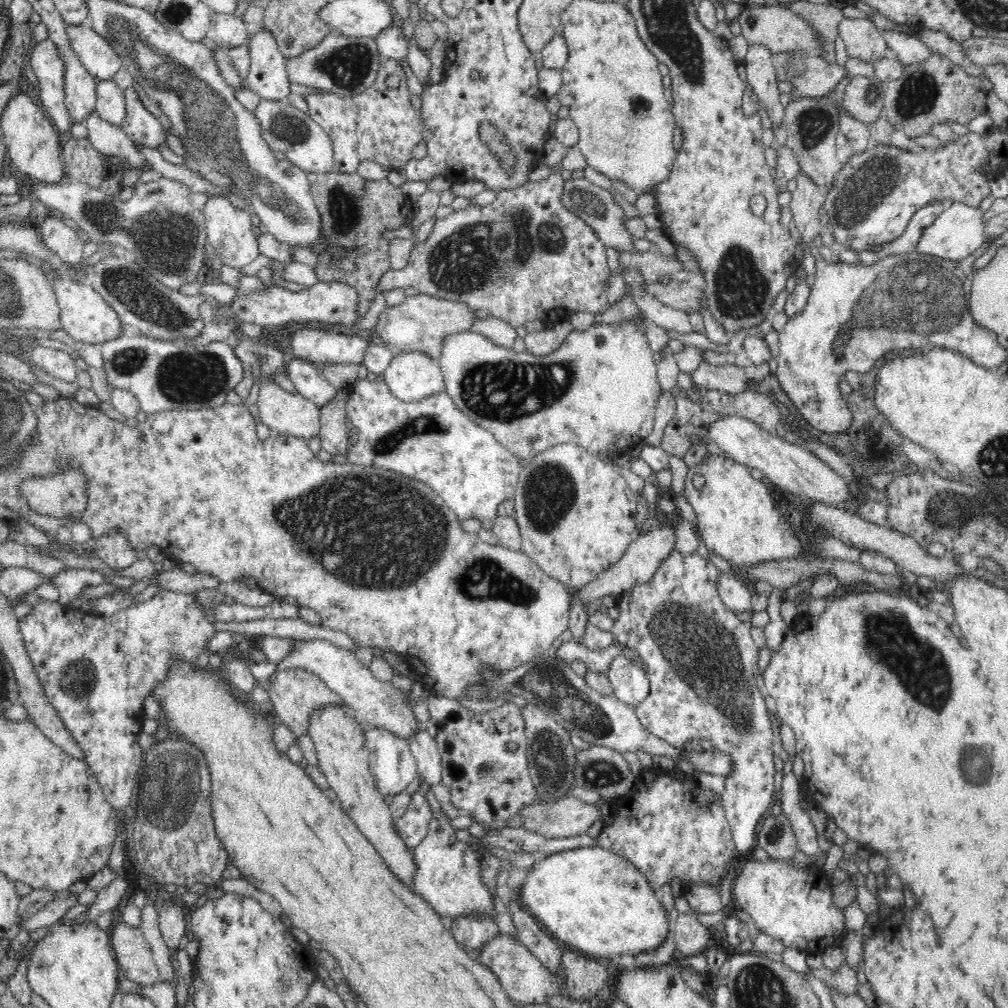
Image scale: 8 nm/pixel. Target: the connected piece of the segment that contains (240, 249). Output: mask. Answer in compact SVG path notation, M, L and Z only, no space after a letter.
M210 195L203 209L207 241L224 266L241 269L258 256L260 249L250 221L250 210L238 209L225 197Z

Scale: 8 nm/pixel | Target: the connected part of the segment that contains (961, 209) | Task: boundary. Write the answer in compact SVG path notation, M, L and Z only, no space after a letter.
M948 203L942 214L924 230L920 242L914 246L915 251L938 258L961 261L972 252L978 250L985 242L984 212L978 207L974 208L964 203Z

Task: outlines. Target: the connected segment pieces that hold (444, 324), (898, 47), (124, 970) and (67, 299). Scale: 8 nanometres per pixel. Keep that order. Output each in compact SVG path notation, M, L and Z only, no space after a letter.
M417 292L414 296L407 296L400 304L386 305L373 331L381 338L382 344L396 352L417 350L437 359L443 340L448 335L470 331L475 318L474 310L463 302L444 300Z
M886 30L883 32L883 38L887 43L888 53L896 56L902 66L922 62L932 53L917 36Z
M116 924L112 928L111 946L122 977L142 988L159 982L153 951L139 928Z
M59 276L51 281L51 287L59 306L61 328L72 338L99 346L103 342L122 336L124 324L116 311L90 285Z

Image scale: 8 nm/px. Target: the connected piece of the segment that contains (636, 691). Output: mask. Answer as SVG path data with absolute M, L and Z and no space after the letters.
M618 655L611 660L607 675L613 695L633 708L650 692L649 678L642 666L637 666L624 655Z

